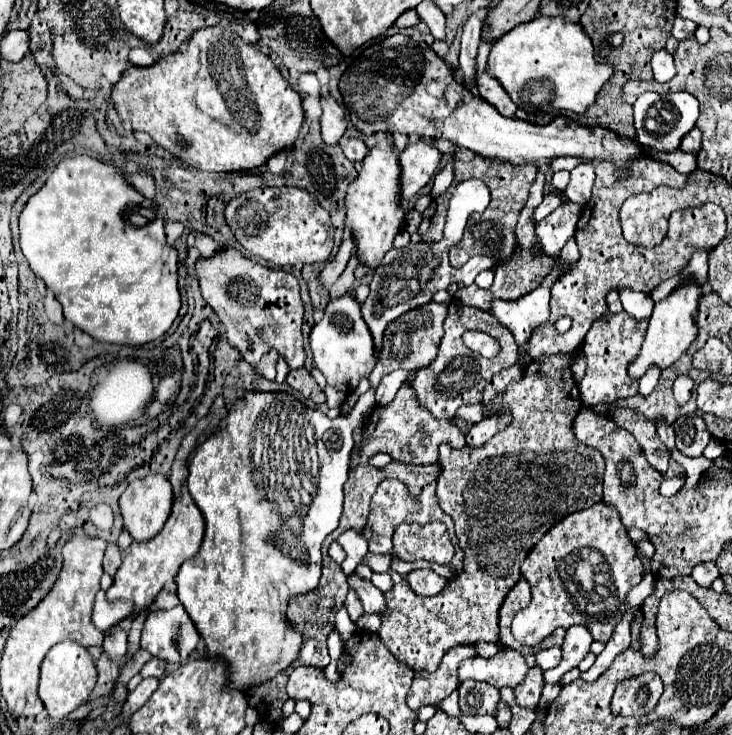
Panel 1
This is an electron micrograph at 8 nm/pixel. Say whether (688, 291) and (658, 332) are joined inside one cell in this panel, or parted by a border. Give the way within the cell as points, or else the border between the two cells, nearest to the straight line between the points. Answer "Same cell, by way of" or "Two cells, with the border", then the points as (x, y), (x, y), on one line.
Same cell, by way of (688, 307), (671, 321), (659, 334)

